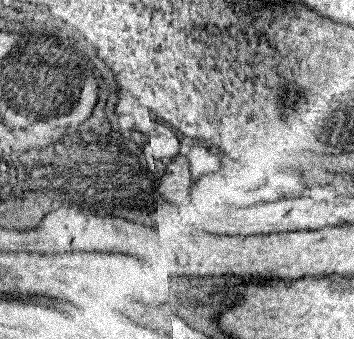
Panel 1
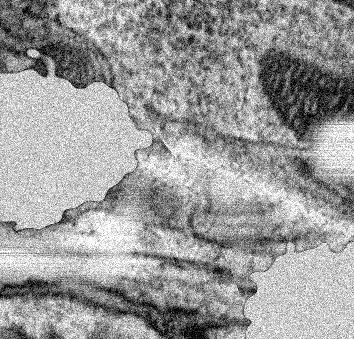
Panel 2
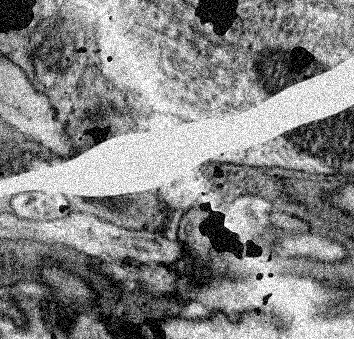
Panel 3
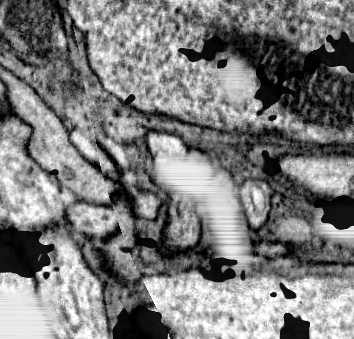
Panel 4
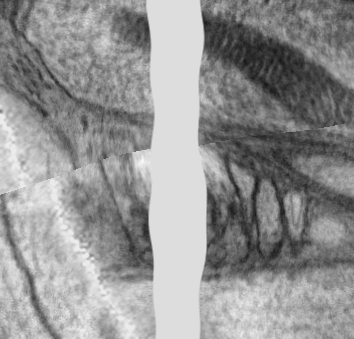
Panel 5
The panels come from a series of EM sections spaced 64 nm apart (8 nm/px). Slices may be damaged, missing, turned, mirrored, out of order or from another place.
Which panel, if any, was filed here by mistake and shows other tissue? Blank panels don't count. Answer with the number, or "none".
none

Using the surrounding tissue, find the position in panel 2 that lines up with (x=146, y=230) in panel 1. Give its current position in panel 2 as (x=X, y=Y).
(x=175, y=240)

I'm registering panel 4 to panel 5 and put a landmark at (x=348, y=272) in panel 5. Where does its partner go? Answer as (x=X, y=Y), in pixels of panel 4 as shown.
(x=311, y=271)

